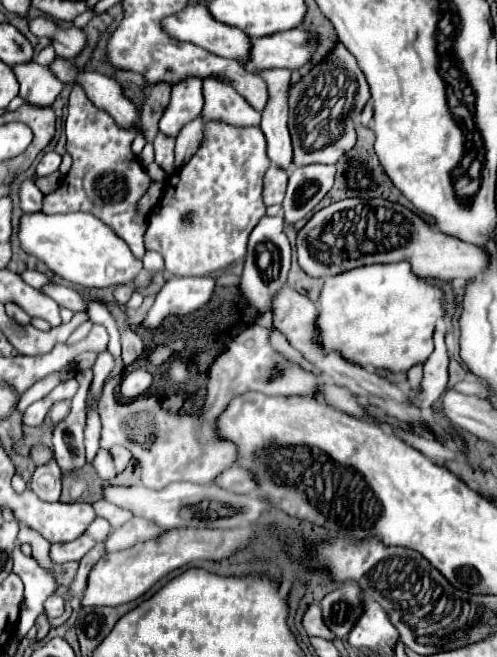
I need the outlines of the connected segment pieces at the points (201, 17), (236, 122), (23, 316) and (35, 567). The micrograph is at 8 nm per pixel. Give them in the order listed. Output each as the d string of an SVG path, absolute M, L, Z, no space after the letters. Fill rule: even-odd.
M191 4L185 10L173 14L173 16L165 16L165 20L161 20L161 28L169 34L169 38L179 40L179 42L191 42L197 44L199 48L205 48L217 56L223 58L245 58L249 52L249 36L243 34L237 28L229 28L227 24L221 24L217 20L213 20L207 12L207 8L203 4Z
M207 78L203 82L203 96L203 124L217 120L233 126L259 126L261 122L261 112L253 110L237 92L233 92L231 84Z
M7 302L7 304L5 304L5 310L7 310L9 316L11 316L13 320L17 320L19 324L29 324L29 322L31 322L29 314L27 314L21 306L17 306L17 304L13 304L13 302Z
M19 546L13 552L13 572L19 574L19 578L25 584L25 610L21 610L19 622L17 622L17 636L19 640L25 638L29 628L33 628L37 616L43 612L43 602L57 592L59 582L55 580L55 574L47 568L41 568L35 558L23 556Z

